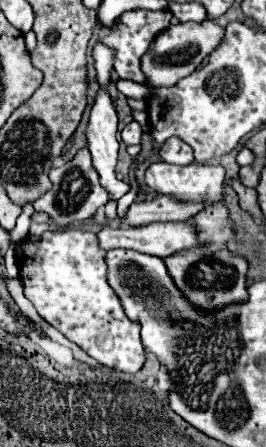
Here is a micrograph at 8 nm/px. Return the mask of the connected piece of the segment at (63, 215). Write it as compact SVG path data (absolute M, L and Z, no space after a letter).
M88 149L78 151L78 155L72 161L52 169L50 181L52 181L52 189L48 193L44 193L44 197L40 197L40 201L34 201L34 211L48 213L52 217L52 223L50 225L32 223L30 233L34 237L40 237L44 231L58 231L62 227L70 227L76 221L86 221L86 219L94 217L96 211L108 203L108 193L102 189L102 185L98 181L98 173L92 167Z

